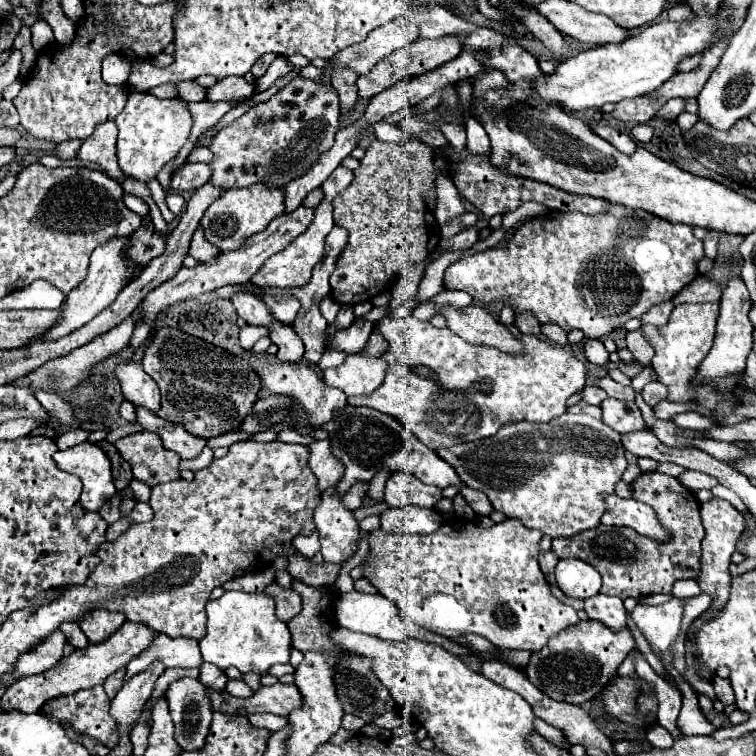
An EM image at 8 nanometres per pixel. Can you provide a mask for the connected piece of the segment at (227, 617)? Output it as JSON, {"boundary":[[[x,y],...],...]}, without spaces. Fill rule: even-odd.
{"boundary":[[[225,591],[222,598],[206,604],[208,624],[200,648],[204,662],[226,670],[236,666],[242,674],[256,672],[264,674],[274,664],[288,664],[292,650],[292,634],[284,622],[275,614],[275,602],[264,593],[252,594],[242,591]]]}

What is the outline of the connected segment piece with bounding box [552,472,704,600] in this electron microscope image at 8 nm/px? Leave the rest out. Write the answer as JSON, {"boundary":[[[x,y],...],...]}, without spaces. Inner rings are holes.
{"boundary":[[[644,472],[632,482],[633,498],[652,506],[660,523],[668,532],[674,532],[672,542],[652,542],[630,528],[598,526],[572,540],[552,540],[556,558],[580,558],[592,564],[602,574],[602,594],[626,598],[640,598],[650,594],[670,594],[672,584],[680,578],[700,576],[700,556],[704,526],[700,518],[700,504],[696,496],[674,476],[660,472]]]}

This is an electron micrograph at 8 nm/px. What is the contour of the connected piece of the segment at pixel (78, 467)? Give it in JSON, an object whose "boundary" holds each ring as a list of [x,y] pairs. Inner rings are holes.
{"boundary":[[[82,442],[78,446],[58,450],[52,458],[60,470],[82,480],[84,490],[80,494],[80,504],[84,510],[100,510],[116,494],[110,460],[98,444]]]}

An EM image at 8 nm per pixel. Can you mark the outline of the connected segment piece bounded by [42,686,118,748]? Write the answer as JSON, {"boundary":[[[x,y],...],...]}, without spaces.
{"boundary":[[[104,688],[80,690],[72,696],[60,696],[48,704],[44,704],[42,712],[50,714],[56,722],[68,722],[74,730],[88,734],[102,742],[108,748],[118,744],[116,720],[108,714],[108,698]]]}

